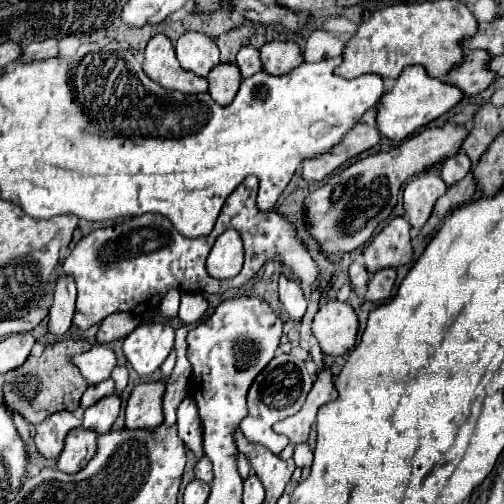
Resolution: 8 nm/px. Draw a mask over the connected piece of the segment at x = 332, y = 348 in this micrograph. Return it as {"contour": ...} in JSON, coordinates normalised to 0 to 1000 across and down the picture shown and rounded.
{"contour":[[[663,593],[635,609],[623,629],[619,657],[639,688],[639,700],[679,704],[706,681],[710,629],[690,601],[675,601]]]}

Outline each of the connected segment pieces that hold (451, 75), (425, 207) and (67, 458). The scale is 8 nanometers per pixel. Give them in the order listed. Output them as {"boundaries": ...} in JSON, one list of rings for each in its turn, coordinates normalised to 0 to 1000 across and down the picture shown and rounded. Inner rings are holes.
{"boundaries":[[[[921,101],[921,121],[897,133],[881,161],[905,169],[921,188],[948,188],[984,153],[984,145],[964,133],[968,117],[972,109],[960,101]]],[[[833,347],[806,367],[802,415],[817,450],[833,454],[849,438],[865,395],[877,391],[885,375],[885,363],[869,347]]],[[[143,851],[131,863],[127,891],[115,907],[115,931],[127,938],[159,935],[190,899],[190,859],[175,851]]]]}

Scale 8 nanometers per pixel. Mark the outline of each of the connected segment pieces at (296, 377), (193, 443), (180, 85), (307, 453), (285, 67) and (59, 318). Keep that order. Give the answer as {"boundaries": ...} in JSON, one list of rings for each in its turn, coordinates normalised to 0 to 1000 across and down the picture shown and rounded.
{"boundaries":[[[[552,700],[536,716],[536,740],[516,740],[516,748],[508,748],[508,756],[500,760],[500,772],[492,776],[492,827],[476,839],[476,851],[492,867],[492,875],[516,879],[516,883],[532,887],[540,899],[556,903],[560,891],[575,875],[571,875],[571,867],[544,859],[540,843],[563,827],[575,827],[603,804],[607,784],[619,772],[619,760],[623,760],[623,752],[611,740],[603,716],[587,712],[583,704]]],[[[369,788],[357,808],[353,808],[353,863],[365,875],[365,883],[393,907],[405,907],[405,891],[401,891],[401,843],[397,843],[397,827],[393,827],[393,812],[389,800],[381,796],[381,788]]],[[[306,69],[286,101],[286,145],[313,169],[357,185],[405,185],[413,161],[365,141],[349,117],[345,89],[329,69]]],[[[591,879],[591,883],[587,883],[583,915],[587,915],[587,927],[595,927],[595,931],[619,923],[619,895],[615,895],[611,879]]],[[[583,81],[524,85],[516,93],[516,121],[520,121],[520,141],[540,149],[575,145],[579,133],[603,125],[595,93]]],[[[119,546],[107,569],[107,605],[99,613],[99,649],[95,657],[107,665],[127,665],[139,653],[143,625],[151,601],[151,562],[147,550]]]]}

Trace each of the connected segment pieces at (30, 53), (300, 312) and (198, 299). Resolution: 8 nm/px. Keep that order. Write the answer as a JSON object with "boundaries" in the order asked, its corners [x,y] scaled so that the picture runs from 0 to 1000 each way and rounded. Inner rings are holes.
{"boundaries":[[[[91,73],[87,81],[71,81],[60,85],[56,93],[48,93],[44,117],[48,121],[79,121],[79,117],[99,117],[115,109],[115,81],[107,73]]],[[[560,542],[552,554],[552,577],[556,577],[556,601],[563,605],[571,629],[583,637],[595,637],[607,617],[607,593],[595,562],[583,550]]],[[[361,581],[353,629],[369,645],[381,645],[381,641],[389,641],[389,637],[397,637],[405,629],[409,609],[413,609],[413,601],[397,581]]]]}

